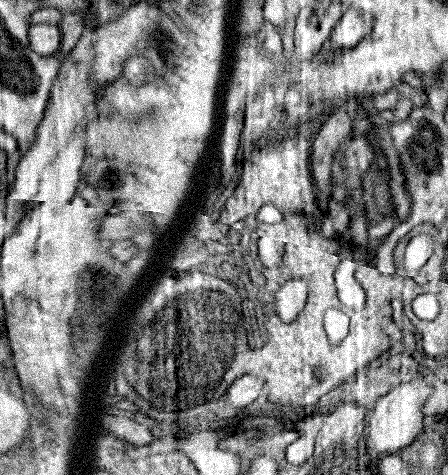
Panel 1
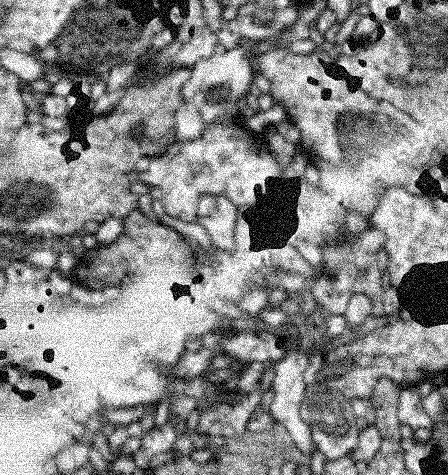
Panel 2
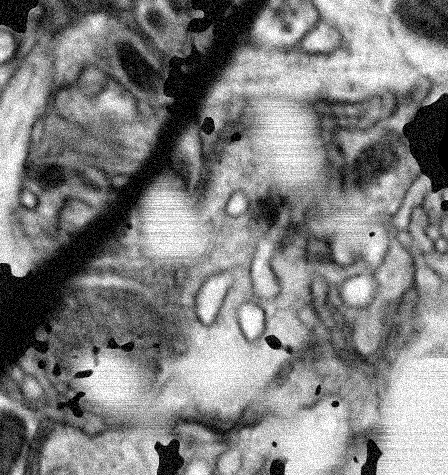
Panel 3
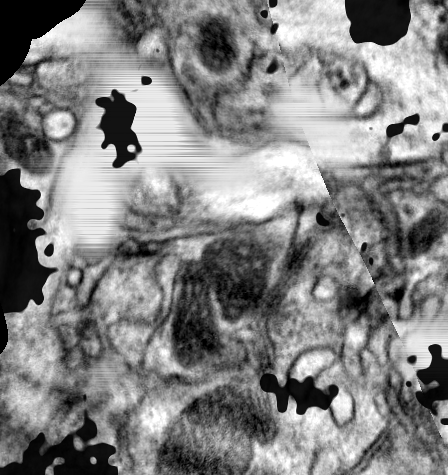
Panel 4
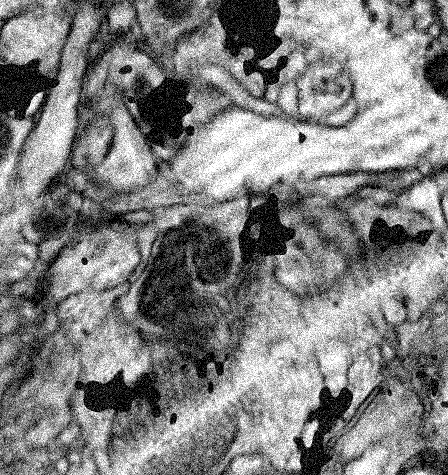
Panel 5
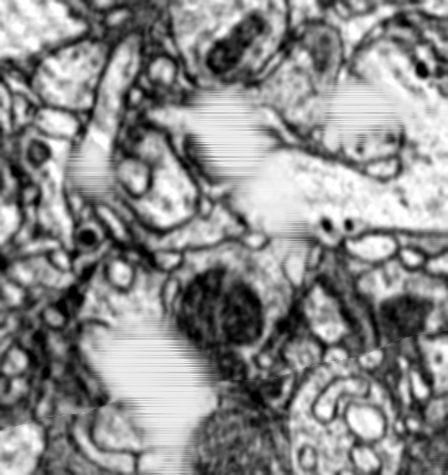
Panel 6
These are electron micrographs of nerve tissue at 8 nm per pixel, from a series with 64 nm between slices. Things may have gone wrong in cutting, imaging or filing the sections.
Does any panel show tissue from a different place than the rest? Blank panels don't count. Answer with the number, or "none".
2

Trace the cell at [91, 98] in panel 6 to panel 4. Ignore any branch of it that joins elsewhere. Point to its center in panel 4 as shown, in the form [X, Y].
[61, 76]

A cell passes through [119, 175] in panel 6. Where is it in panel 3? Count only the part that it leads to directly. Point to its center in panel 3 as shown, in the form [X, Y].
[94, 80]

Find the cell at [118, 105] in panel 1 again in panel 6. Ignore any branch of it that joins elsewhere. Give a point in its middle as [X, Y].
[171, 201]

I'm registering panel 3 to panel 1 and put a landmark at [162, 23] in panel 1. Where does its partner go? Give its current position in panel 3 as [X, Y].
[125, 33]

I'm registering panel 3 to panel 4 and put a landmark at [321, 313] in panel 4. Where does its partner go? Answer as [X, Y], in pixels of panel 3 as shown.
[232, 231]

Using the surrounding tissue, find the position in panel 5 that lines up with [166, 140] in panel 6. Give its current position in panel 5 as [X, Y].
[121, 97]

